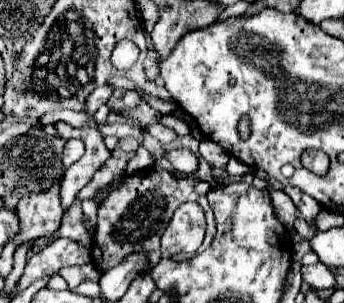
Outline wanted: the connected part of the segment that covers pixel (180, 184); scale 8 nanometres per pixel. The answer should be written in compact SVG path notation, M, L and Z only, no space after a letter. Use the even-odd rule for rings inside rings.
M160 166L146 168L136 174L128 174L120 188L114 188L106 200L98 206L98 224L96 234L92 242L92 262L100 272L106 272L114 266L118 266L128 254L144 252L152 266L160 260L160 238L166 230L172 214L178 206L194 200L202 207L206 217L206 234L199 251L204 251L210 246L216 235L216 223L214 213L210 208L204 194L210 190L208 182L186 178L186 176L172 176Z

